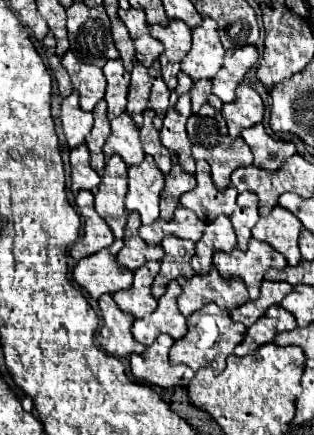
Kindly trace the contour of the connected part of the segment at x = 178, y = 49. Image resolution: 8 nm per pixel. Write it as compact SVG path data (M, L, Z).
M172 19L166 27L152 25L150 33L154 39L158 39L164 45L164 51L160 55L162 63L162 77L170 91L176 89L176 75L180 71L182 57L190 51L192 45L192 29L178 19Z

